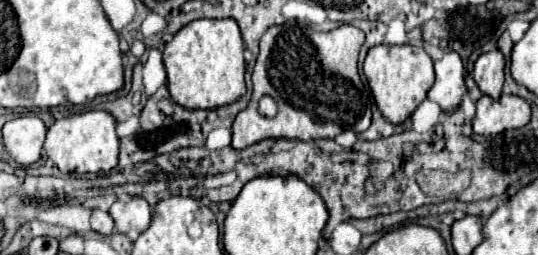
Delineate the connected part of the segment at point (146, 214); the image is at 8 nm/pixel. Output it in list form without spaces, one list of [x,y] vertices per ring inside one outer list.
[[[144,197],[118,199],[110,207],[110,215],[114,217],[118,233],[128,233],[128,231],[142,233],[148,229],[152,221],[152,209]]]

